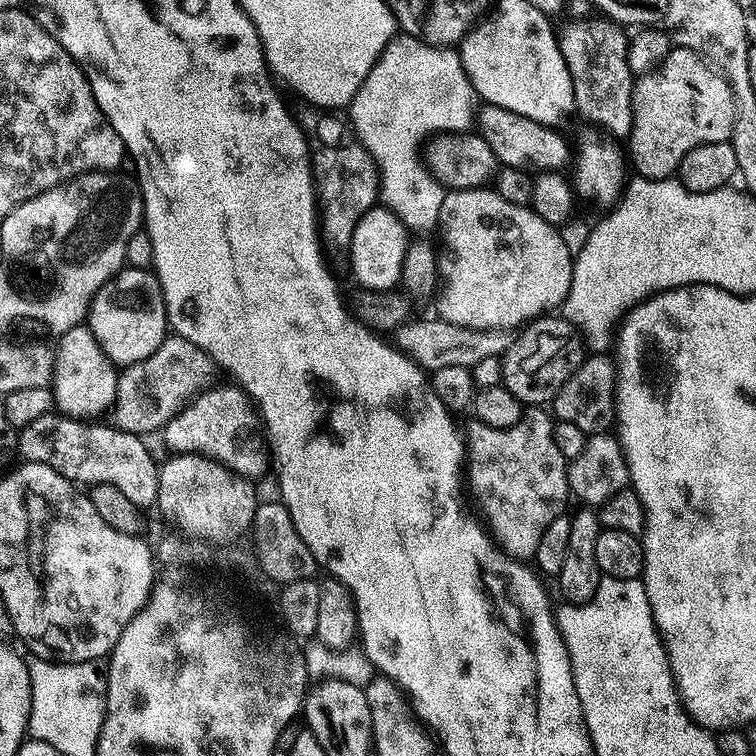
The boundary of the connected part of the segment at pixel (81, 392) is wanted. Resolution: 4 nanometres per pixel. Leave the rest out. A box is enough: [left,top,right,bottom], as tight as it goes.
[52,326,117,421]

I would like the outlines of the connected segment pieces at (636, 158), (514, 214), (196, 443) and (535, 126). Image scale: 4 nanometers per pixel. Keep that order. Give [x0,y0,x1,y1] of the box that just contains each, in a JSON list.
[[626,47,735,180],[438,186,574,332],[162,386,270,478],[474,103,570,173]]

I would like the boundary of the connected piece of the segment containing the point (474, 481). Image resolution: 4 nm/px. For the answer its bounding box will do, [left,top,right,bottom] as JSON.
[466,407,570,562]

